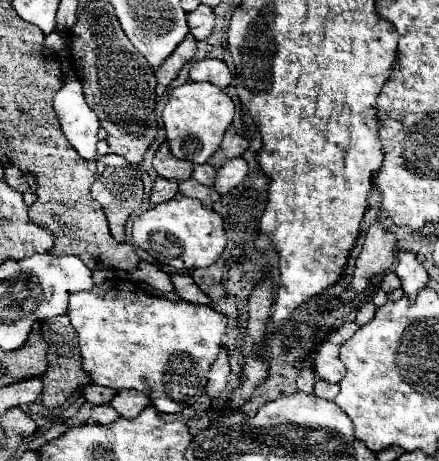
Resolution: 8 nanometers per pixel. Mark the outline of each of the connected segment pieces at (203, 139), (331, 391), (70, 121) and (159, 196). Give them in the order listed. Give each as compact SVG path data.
M188 81L172 89L170 101L162 111L162 121L172 155L192 163L208 163L210 155L220 147L226 129L234 119L234 101L212 83Z
M316 381L314 395L333 401L336 395L338 395L338 385L330 385L330 383L324 383L324 381Z
M62 67L64 84L62 89L54 95L54 111L58 115L60 127L78 155L86 161L96 161L96 143L98 143L98 115L88 107L82 83L74 77L75 72Z
M156 179L154 187L152 187L152 195L150 195L150 203L158 205L162 201L170 201L178 195L178 181L170 181L170 179Z

